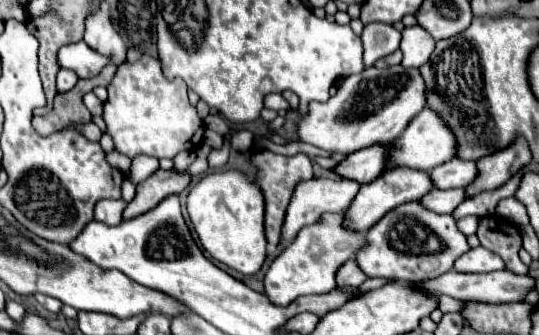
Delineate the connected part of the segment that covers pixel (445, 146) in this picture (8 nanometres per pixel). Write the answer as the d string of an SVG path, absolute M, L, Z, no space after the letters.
M423 108L413 120L411 126L391 144L387 152L387 168L393 170L395 166L407 166L413 170L433 170L435 166L451 160L455 156L455 138L449 132L449 128L443 126L443 120L431 110Z

